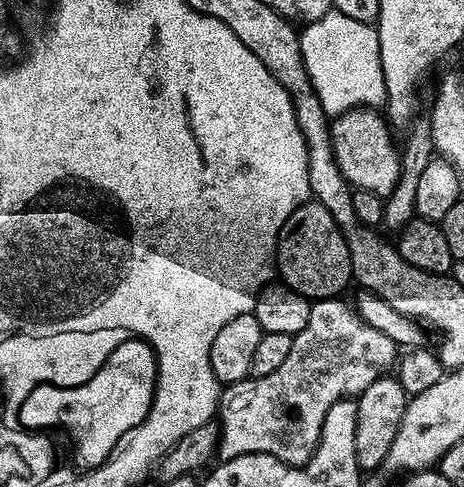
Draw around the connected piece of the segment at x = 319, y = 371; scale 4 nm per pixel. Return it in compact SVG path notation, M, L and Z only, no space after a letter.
M343 298L317 299L312 303L310 318L306 321L306 329L302 333L292 336L290 354L286 357L286 362L274 369L274 373L266 373L266 377L251 377L229 383L220 392L218 404L218 455L221 460L242 457L243 455L272 455L285 463L290 468L304 466L312 460L312 454L316 452L316 447L320 443L322 425L326 421L326 413L332 407L330 401L338 393L348 391L346 389L346 375L336 375L332 373L330 379L330 369L336 371L336 351L340 351L340 335L348 335L348 310L353 304L342 301Z

